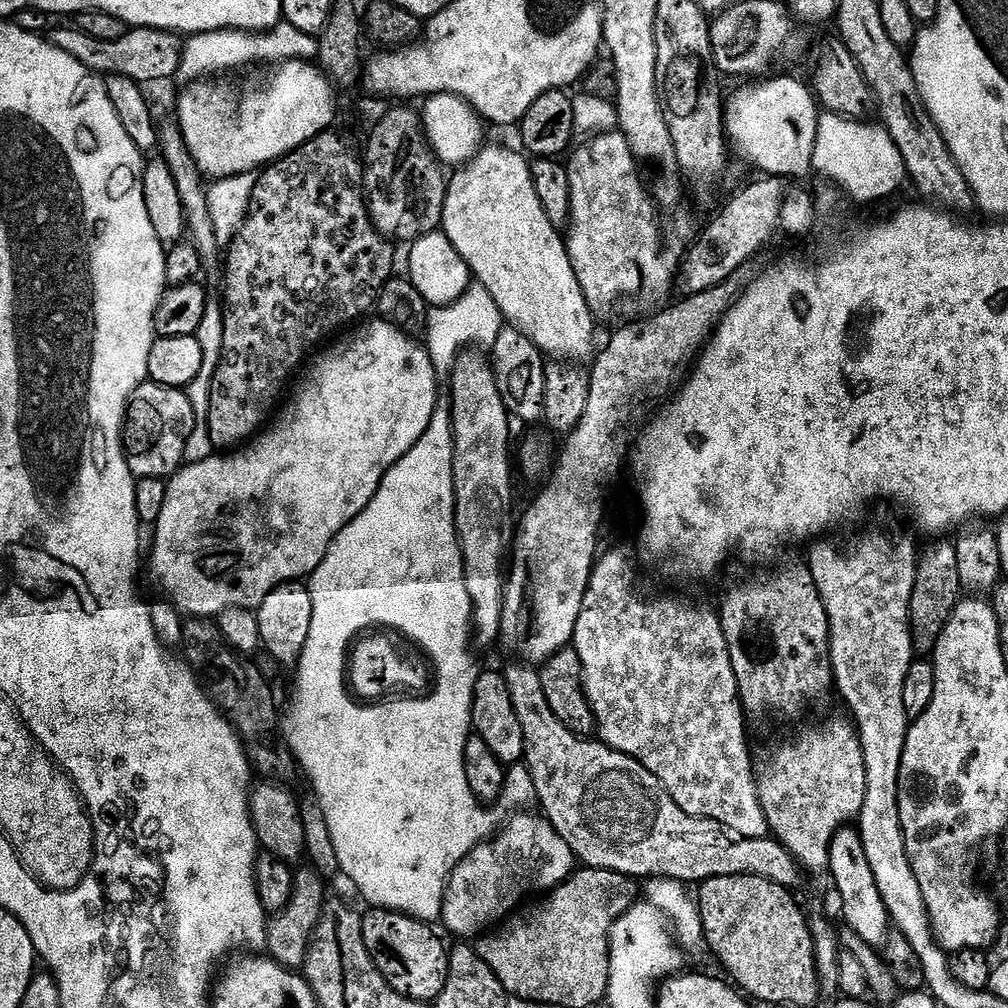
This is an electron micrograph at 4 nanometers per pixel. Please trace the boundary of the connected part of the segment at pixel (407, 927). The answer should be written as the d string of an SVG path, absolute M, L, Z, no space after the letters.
M377 908L369 913L369 916L363 917L364 941L388 983L403 996L409 996L411 1000L435 1001L436 997L442 994L448 981L449 953L446 944L444 948L443 942L436 937L436 932L432 929L435 927L431 923L417 920L415 916L405 916L403 912L394 912L386 908Z

